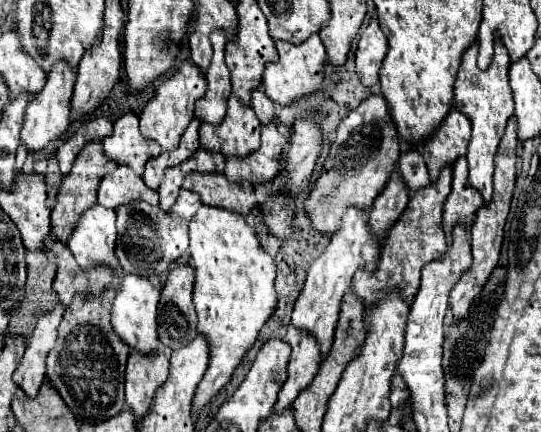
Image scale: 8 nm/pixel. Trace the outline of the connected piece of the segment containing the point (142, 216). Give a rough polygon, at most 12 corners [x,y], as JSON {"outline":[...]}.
{"outline":[[181,189],[169,211],[115,209],[125,273],[157,277],[187,247],[201,197]]}

